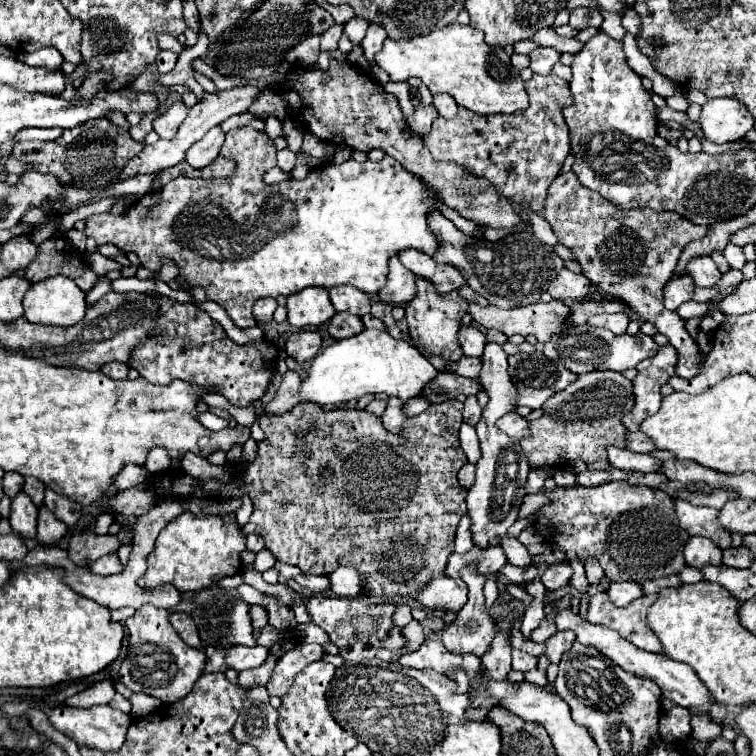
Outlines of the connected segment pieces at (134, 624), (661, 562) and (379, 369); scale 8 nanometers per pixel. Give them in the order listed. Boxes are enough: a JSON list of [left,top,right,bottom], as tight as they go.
[[120,606,206,704],[536,482,690,584],[300,328,438,406]]

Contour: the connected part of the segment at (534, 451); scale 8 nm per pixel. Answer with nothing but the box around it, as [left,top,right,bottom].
[520,372,634,470]

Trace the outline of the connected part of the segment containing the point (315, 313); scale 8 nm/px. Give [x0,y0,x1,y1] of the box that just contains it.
[288,288,336,328]

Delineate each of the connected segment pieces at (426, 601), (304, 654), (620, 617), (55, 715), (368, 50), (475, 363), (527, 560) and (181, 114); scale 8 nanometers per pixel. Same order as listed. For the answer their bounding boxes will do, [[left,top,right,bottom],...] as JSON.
[[414,576,468,612],[266,642,324,696],[588,592,662,654],[48,706,132,752],[362,24,386,62],[448,356,482,380],[498,536,532,568],[154,102,188,138]]

